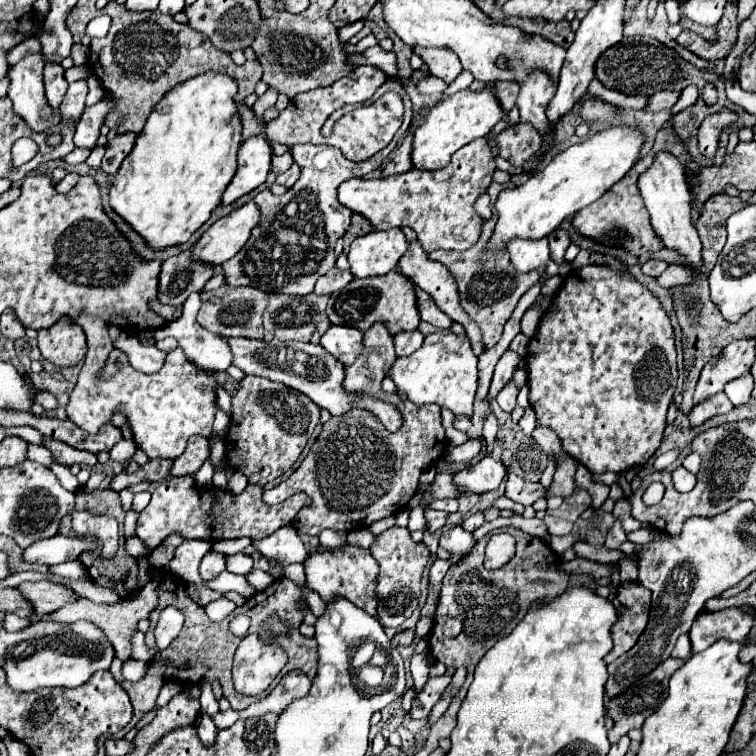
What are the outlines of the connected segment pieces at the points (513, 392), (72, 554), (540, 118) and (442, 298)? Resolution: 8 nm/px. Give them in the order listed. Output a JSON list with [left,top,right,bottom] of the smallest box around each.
[[496,380,526,412],[24,534,94,564],[518,72,556,136],[398,240,484,356]]

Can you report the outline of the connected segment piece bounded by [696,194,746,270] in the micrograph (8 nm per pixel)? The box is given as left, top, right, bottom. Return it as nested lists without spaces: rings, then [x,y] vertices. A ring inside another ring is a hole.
[[[714,194],[702,204],[702,216],[696,224],[696,230],[702,240],[702,264],[706,270],[712,270],[718,254],[726,244],[726,218],[746,204],[736,196]]]

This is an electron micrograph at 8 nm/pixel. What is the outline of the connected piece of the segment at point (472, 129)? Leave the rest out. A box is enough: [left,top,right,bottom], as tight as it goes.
[412,86,506,170]

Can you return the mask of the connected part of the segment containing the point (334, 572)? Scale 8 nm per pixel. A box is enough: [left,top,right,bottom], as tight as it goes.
[304,544,378,616]

